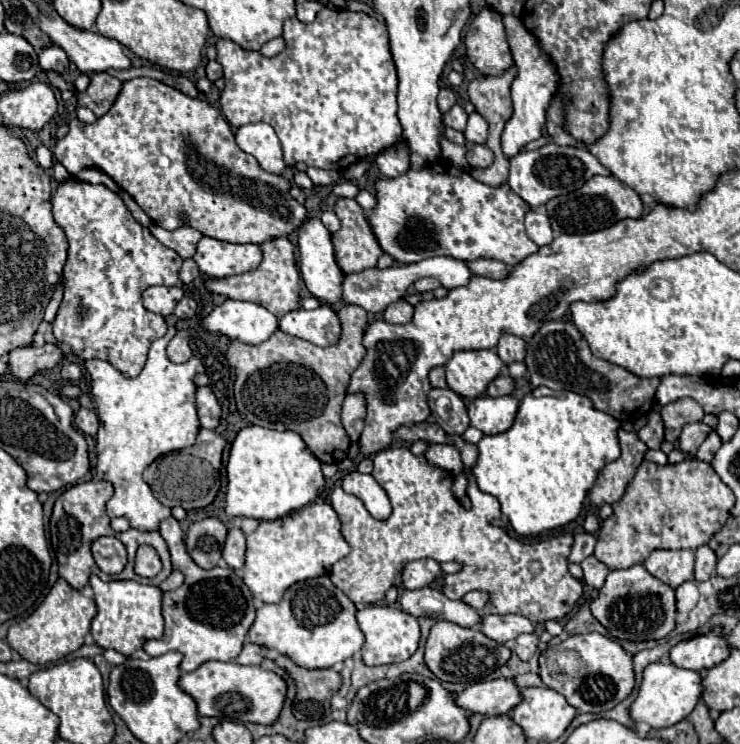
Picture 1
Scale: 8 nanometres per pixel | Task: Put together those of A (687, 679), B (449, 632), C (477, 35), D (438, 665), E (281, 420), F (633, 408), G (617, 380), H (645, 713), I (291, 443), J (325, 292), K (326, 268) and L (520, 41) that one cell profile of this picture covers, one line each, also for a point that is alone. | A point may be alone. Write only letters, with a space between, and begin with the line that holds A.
A H
B D
C
E
F G
I
J K
L

